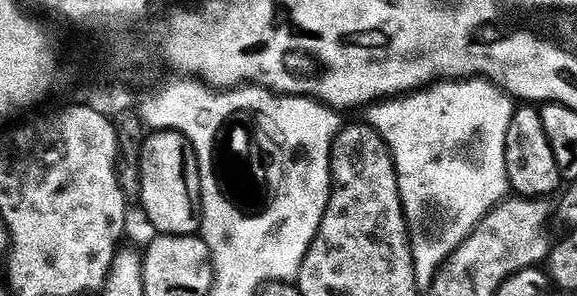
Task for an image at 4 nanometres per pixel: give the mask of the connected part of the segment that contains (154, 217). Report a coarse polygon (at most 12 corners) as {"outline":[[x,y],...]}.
{"outline":[[148,134],[139,195],[161,235],[200,230],[185,139]]}

